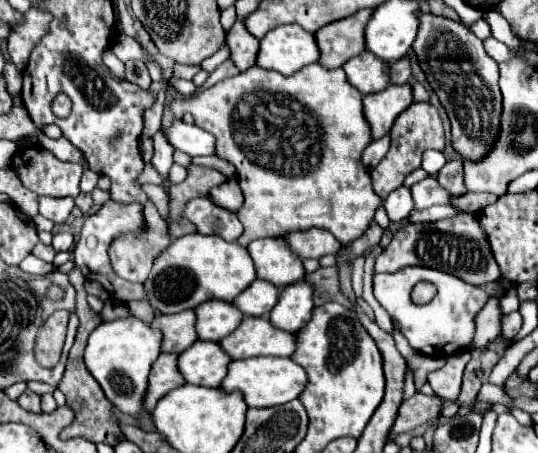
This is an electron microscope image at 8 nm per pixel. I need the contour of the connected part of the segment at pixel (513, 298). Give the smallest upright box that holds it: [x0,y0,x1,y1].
[500,286,520,314]

